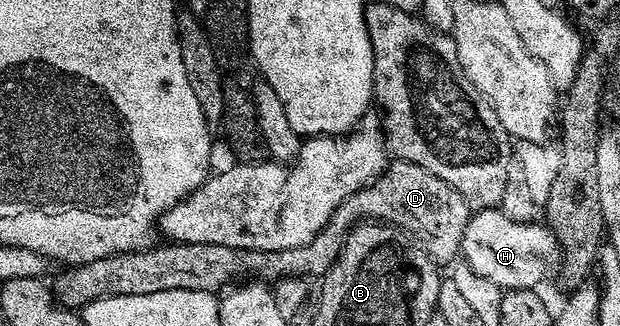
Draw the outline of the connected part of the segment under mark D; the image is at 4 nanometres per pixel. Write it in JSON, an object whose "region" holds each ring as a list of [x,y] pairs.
{"region":[[[396,159],[395,161],[389,162],[388,166],[384,168],[384,171],[380,176],[372,182],[367,183],[362,189],[358,189],[350,197],[346,197],[346,201],[342,201],[342,205],[338,205],[338,209],[332,215],[332,220],[328,222],[328,225],[322,228],[318,234],[305,245],[305,247],[295,247],[294,249],[282,249],[281,251],[242,251],[239,252],[235,247],[227,247],[226,245],[214,245],[213,243],[173,243],[169,242],[168,247],[159,247],[159,245],[153,245],[143,251],[123,251],[122,253],[114,253],[110,257],[98,257],[94,261],[89,263],[78,263],[75,265],[68,265],[63,268],[64,271],[56,280],[51,280],[50,286],[52,288],[52,294],[56,296],[57,303],[62,307],[70,307],[73,309],[83,309],[86,304],[90,301],[98,301],[102,297],[118,297],[119,295],[145,295],[146,293],[162,293],[163,291],[169,291],[170,289],[194,289],[195,291],[211,291],[213,293],[219,292],[221,289],[227,288],[240,274],[252,275],[253,280],[259,281],[265,285],[275,285],[280,282],[281,279],[294,279],[297,277],[323,277],[325,273],[334,265],[334,261],[340,256],[340,249],[342,246],[342,240],[345,235],[348,234],[350,228],[357,221],[363,220],[367,217],[372,221],[379,221],[381,223],[391,223],[393,227],[399,227],[401,231],[407,231],[429,255],[432,256],[433,263],[437,265],[445,265],[452,258],[457,258],[460,255],[460,245],[462,243],[462,237],[466,233],[466,225],[470,218],[470,208],[468,202],[462,197],[462,193],[458,193],[458,189],[454,189],[454,185],[446,185],[446,181],[442,181],[442,177],[434,177],[434,173],[430,173],[430,169],[422,169],[422,165],[414,165],[413,163],[407,163],[404,159]]]}

